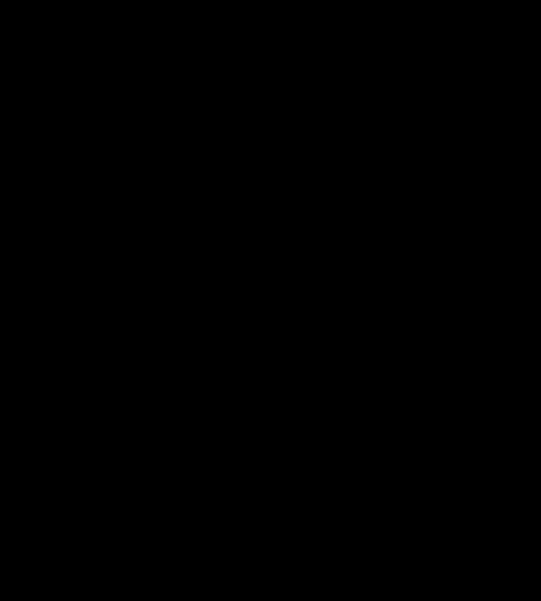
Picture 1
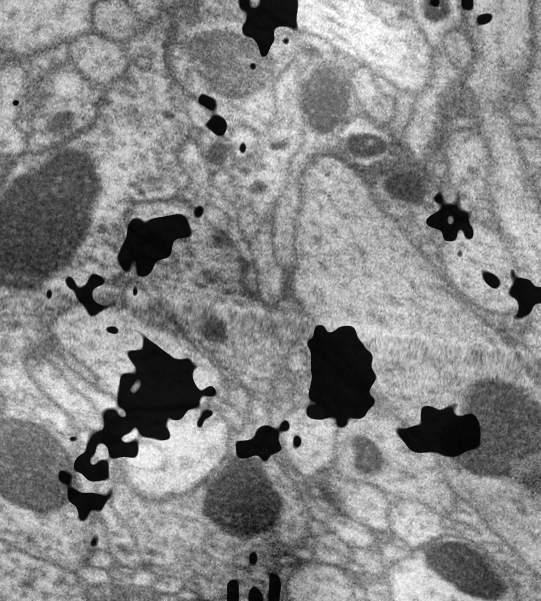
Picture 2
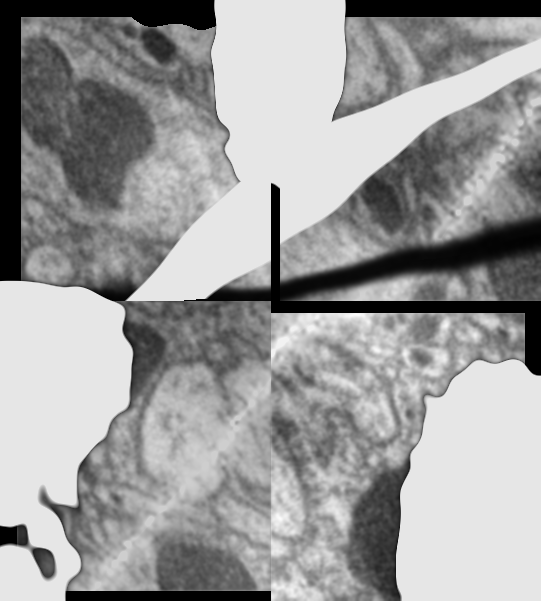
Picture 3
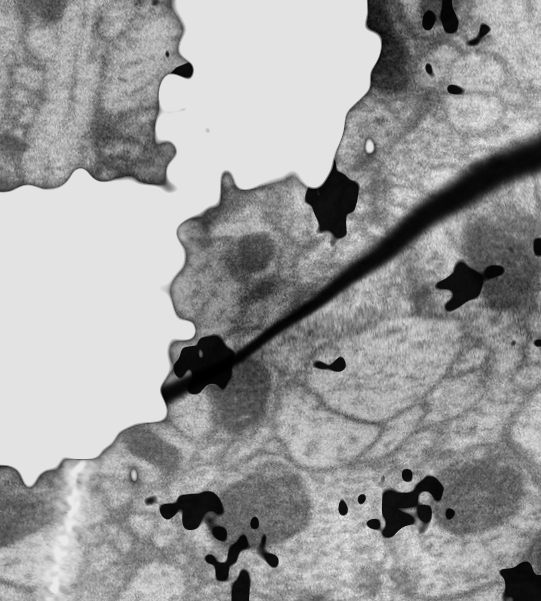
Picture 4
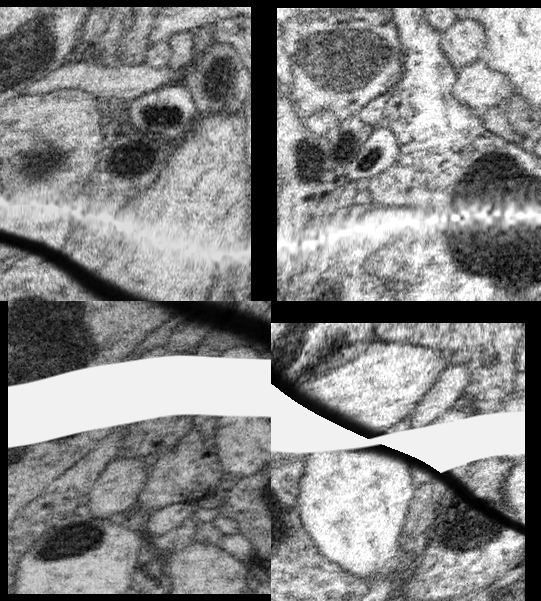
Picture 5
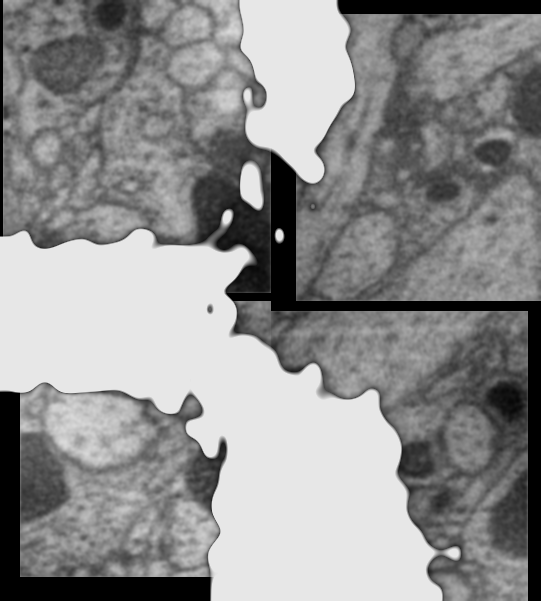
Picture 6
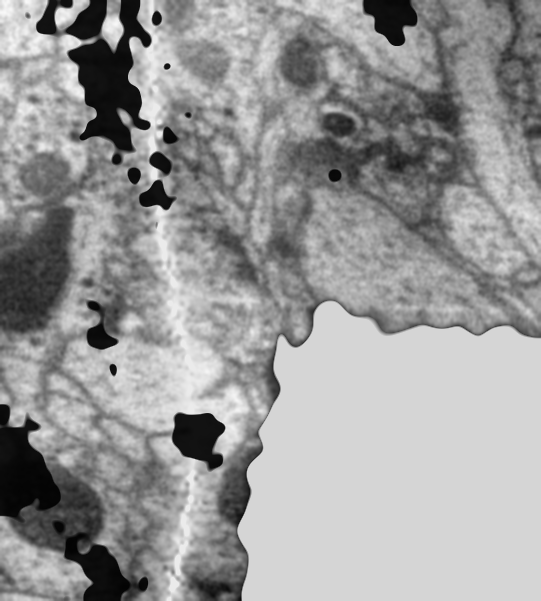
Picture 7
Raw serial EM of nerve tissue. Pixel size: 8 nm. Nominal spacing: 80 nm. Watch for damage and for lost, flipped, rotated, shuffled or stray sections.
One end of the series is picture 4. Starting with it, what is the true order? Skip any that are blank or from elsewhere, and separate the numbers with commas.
4, 7, 6, 2, 3, 5

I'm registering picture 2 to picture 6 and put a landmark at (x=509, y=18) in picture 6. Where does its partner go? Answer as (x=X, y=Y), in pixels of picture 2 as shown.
(x=359, y=13)

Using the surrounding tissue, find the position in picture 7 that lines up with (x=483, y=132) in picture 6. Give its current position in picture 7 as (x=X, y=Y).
(x=352, y=106)

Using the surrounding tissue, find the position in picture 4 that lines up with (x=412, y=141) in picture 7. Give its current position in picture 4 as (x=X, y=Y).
(x=139, y=158)

